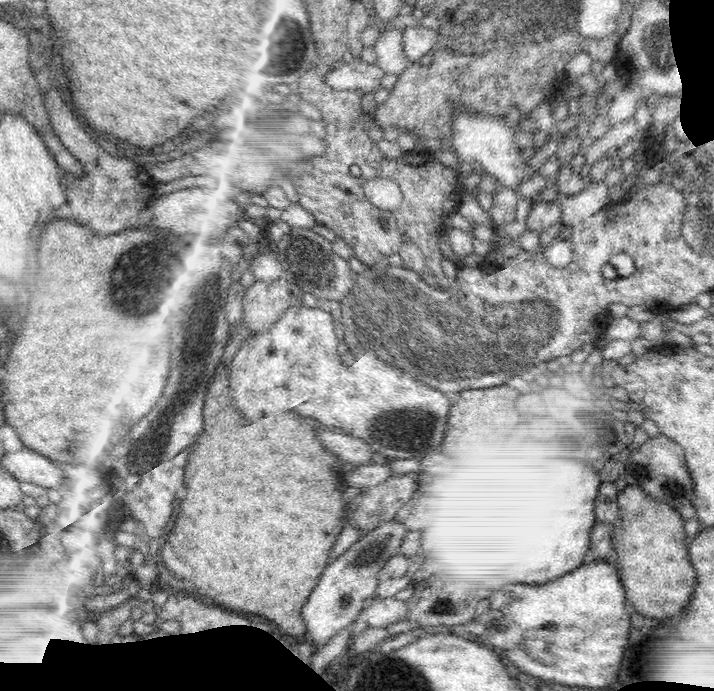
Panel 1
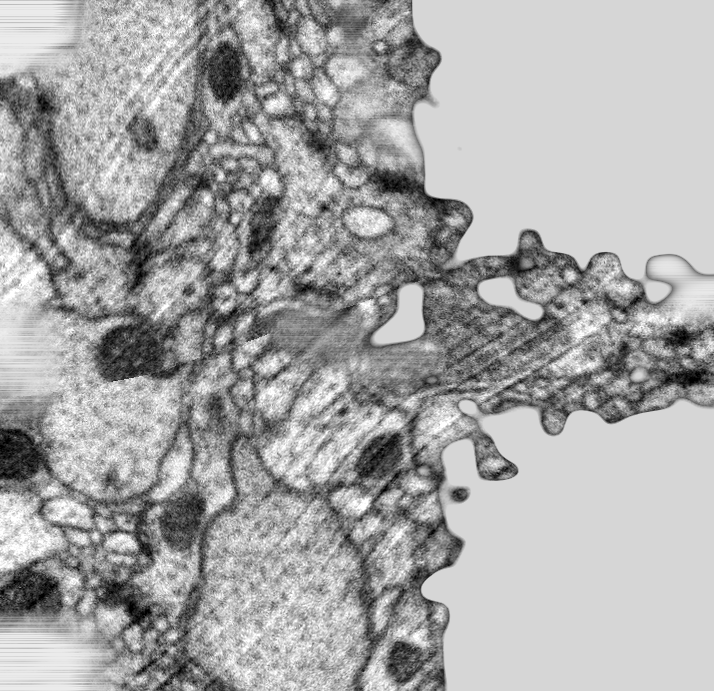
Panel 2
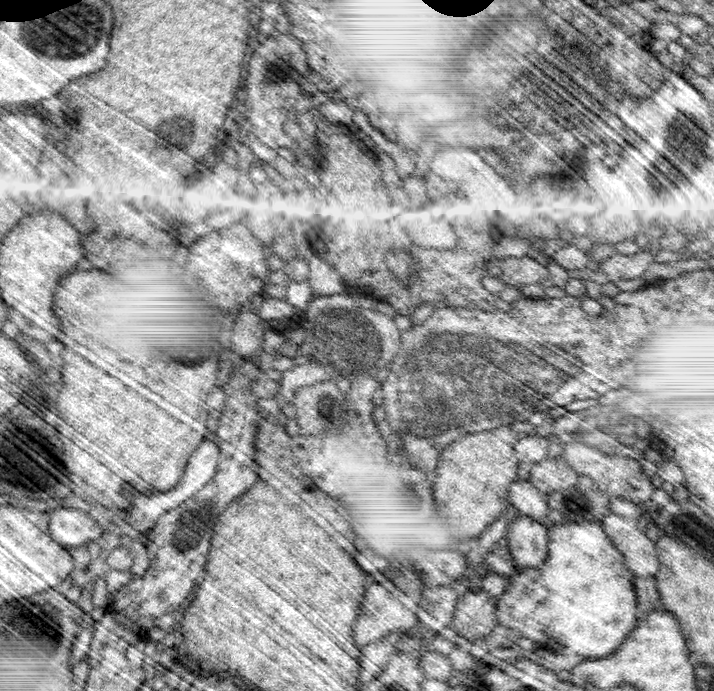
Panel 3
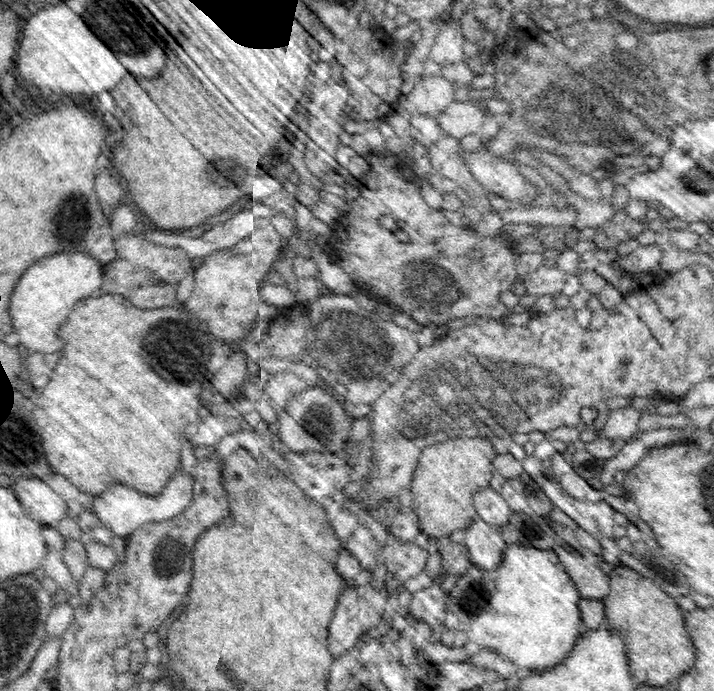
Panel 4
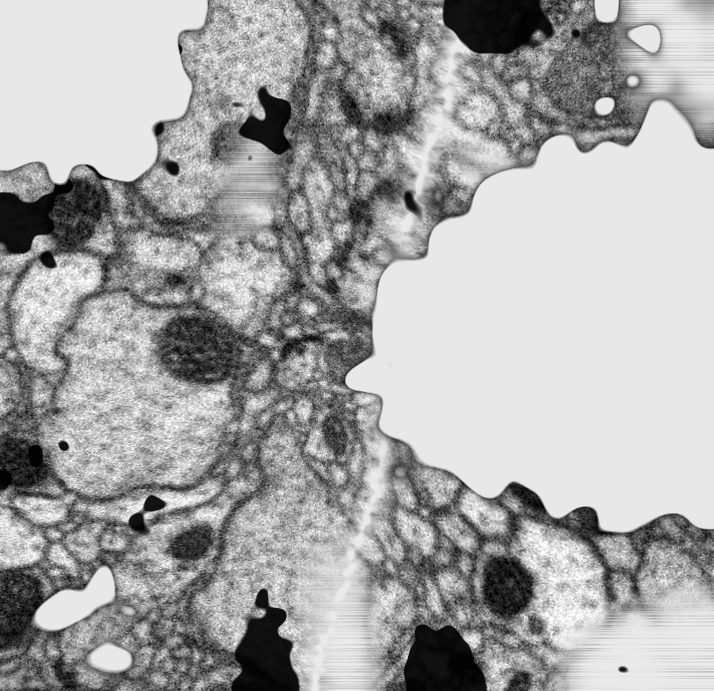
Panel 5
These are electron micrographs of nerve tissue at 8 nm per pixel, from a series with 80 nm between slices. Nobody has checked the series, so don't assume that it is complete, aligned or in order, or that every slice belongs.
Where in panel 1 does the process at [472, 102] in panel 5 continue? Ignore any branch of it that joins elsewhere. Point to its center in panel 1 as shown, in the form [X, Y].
[417, 42]

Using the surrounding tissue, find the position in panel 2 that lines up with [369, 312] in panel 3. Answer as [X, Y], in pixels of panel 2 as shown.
[316, 306]

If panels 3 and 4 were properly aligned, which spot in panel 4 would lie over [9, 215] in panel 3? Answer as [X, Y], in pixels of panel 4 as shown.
[39, 243]

